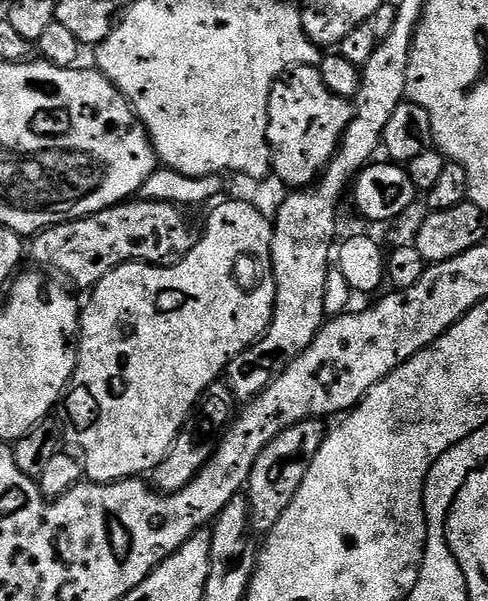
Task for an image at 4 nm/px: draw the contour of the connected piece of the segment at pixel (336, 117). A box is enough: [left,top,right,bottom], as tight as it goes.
[267,66,353,189]

